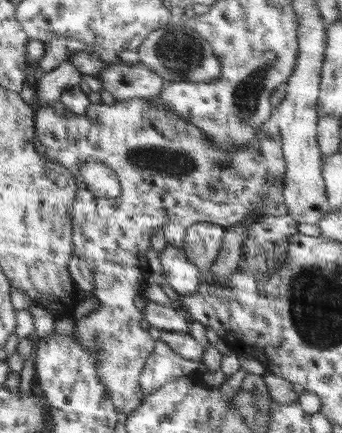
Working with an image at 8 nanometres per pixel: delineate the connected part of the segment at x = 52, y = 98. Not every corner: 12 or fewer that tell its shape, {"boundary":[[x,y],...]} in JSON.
{"boundary":[[69,61],[43,74],[37,102],[53,105],[83,74]]}

